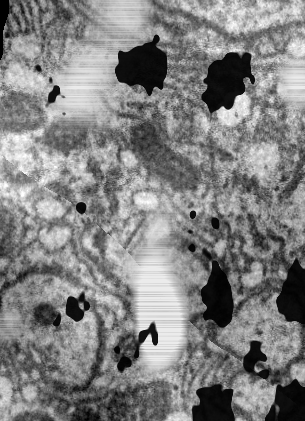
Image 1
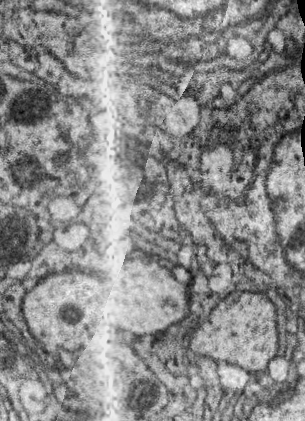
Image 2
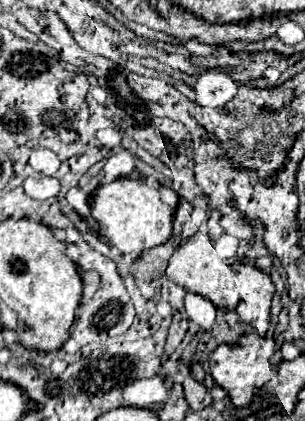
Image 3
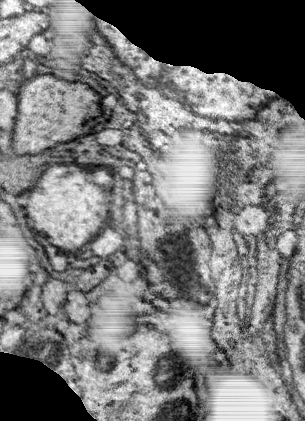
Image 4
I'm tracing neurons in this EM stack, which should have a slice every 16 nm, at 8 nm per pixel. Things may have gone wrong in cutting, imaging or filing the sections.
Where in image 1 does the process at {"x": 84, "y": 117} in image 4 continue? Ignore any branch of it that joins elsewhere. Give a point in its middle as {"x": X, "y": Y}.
{"x": 267, "y": 327}

